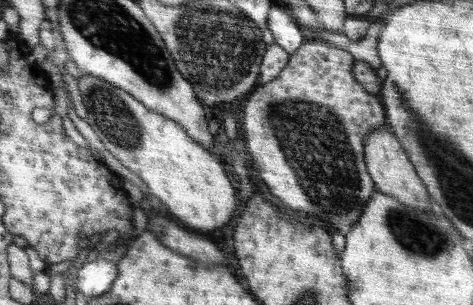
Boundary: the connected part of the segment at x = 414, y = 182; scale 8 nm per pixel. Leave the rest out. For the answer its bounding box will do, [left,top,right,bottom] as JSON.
[365,125,431,211]

